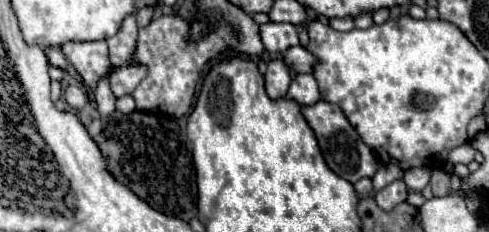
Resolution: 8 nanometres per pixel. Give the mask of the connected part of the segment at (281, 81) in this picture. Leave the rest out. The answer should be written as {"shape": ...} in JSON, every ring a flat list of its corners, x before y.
{"shape":[[282,59,268,61,268,71,264,79,266,79,266,91,272,99,280,99,286,95,288,85,290,85,290,73]]}

